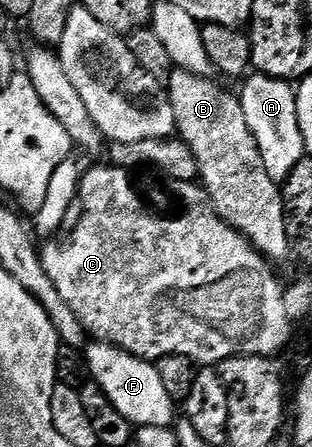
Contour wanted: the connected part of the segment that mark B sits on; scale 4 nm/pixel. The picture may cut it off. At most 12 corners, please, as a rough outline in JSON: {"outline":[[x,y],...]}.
{"outline":[[173,71],[176,132],[212,208],[269,262],[284,193],[235,91]]}

